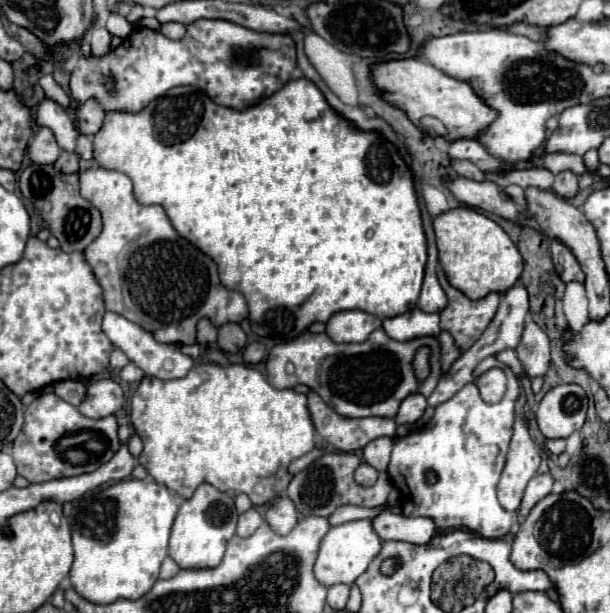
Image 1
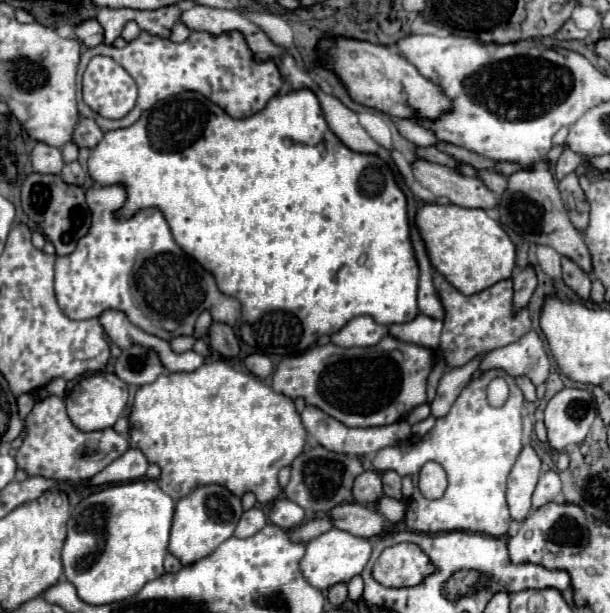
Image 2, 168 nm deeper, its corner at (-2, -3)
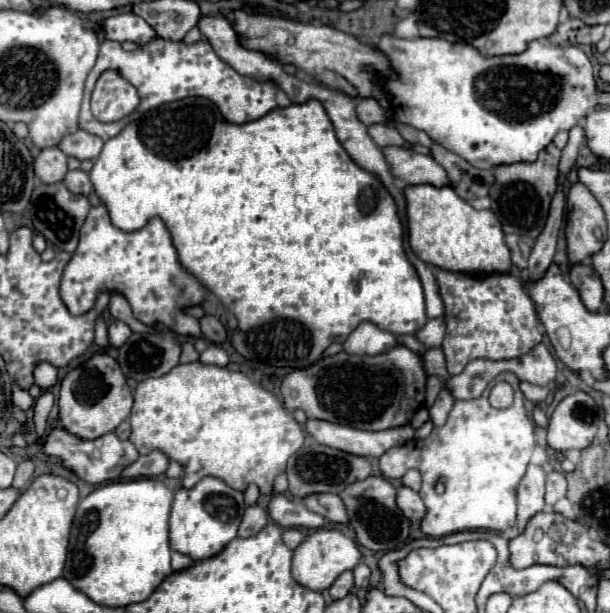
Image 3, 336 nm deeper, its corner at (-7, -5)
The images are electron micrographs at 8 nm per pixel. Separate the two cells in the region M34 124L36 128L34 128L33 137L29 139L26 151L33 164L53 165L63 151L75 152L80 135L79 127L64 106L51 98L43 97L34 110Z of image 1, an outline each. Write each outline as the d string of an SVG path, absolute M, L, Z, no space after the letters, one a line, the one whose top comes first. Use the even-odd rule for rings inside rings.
M43 97L34 110L34 124L50 128L62 151L75 152L80 135L79 127L64 106L51 98Z
M36 126L29 139L26 151L33 164L54 164L63 152L56 143L52 130L46 126Z

